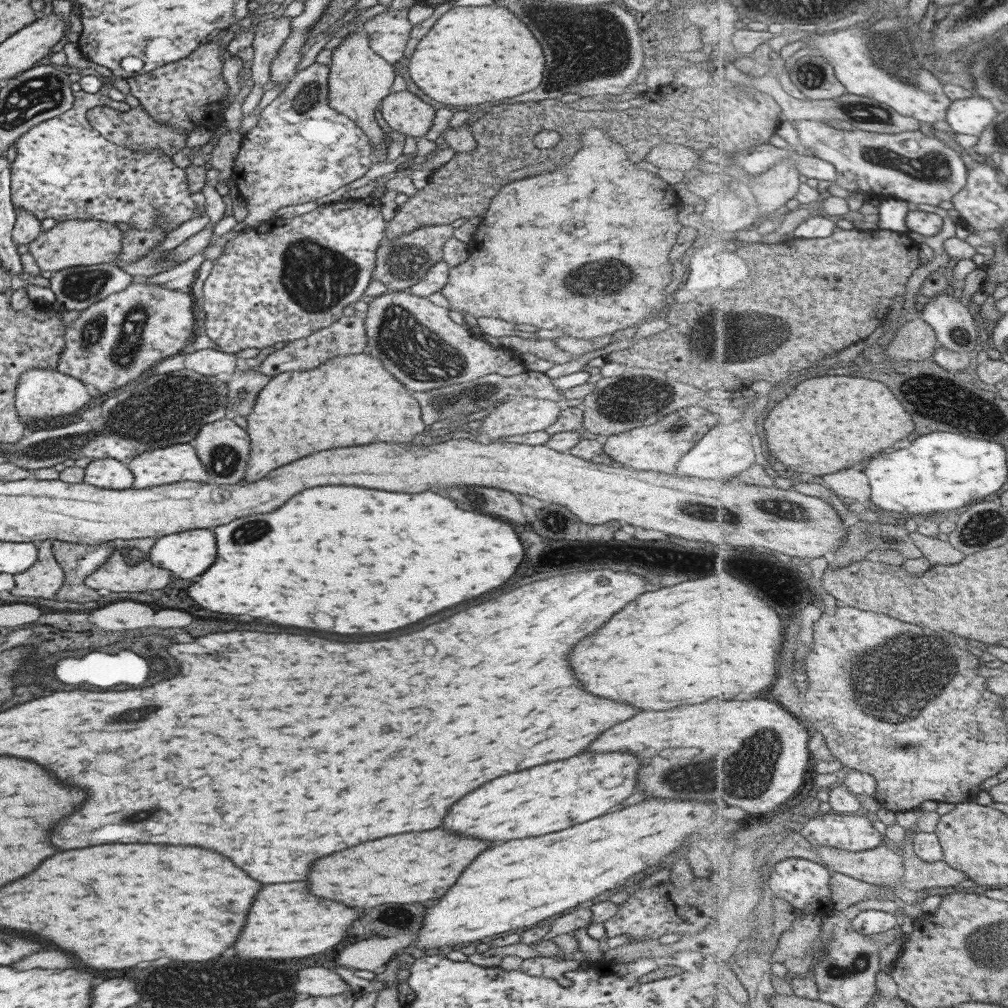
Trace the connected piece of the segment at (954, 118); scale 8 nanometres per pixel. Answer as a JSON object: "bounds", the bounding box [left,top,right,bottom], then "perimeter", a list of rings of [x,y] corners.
{"bounds":[947,96,998,137],"perimeter":[[[973,96],[952,102],[947,113],[947,122],[957,133],[979,137],[985,126],[989,126],[998,116],[997,103],[992,99]]]}

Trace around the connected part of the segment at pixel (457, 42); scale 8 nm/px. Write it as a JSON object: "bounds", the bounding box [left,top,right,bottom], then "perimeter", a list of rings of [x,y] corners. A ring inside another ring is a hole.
{"bounds":[405,6,543,108],"perimeter":[[[456,6],[439,17],[429,32],[417,42],[410,59],[405,61],[408,78],[435,102],[448,108],[465,108],[481,102],[513,98],[533,90],[541,82],[543,54],[537,40],[509,10],[499,6]]]}

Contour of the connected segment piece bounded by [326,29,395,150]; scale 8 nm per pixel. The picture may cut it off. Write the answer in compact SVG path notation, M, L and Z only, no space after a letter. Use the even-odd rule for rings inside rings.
M356 29L353 35L343 39L342 43L332 50L326 80L327 106L352 120L364 132L368 145L373 150L375 146L384 144L383 132L375 122L375 109L389 94L394 75L391 63L370 49L368 38L362 29Z

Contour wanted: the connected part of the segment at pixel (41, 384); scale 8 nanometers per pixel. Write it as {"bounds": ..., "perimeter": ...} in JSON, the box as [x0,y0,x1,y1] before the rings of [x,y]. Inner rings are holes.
{"bounds":[14,369,93,427],"perimeter":[[[31,369],[24,372],[18,380],[14,392],[14,409],[16,415],[23,421],[27,427],[37,425],[42,420],[53,420],[75,414],[81,411],[83,406],[93,403],[93,391],[76,378],[71,378],[66,374],[61,374],[56,370]]]}

